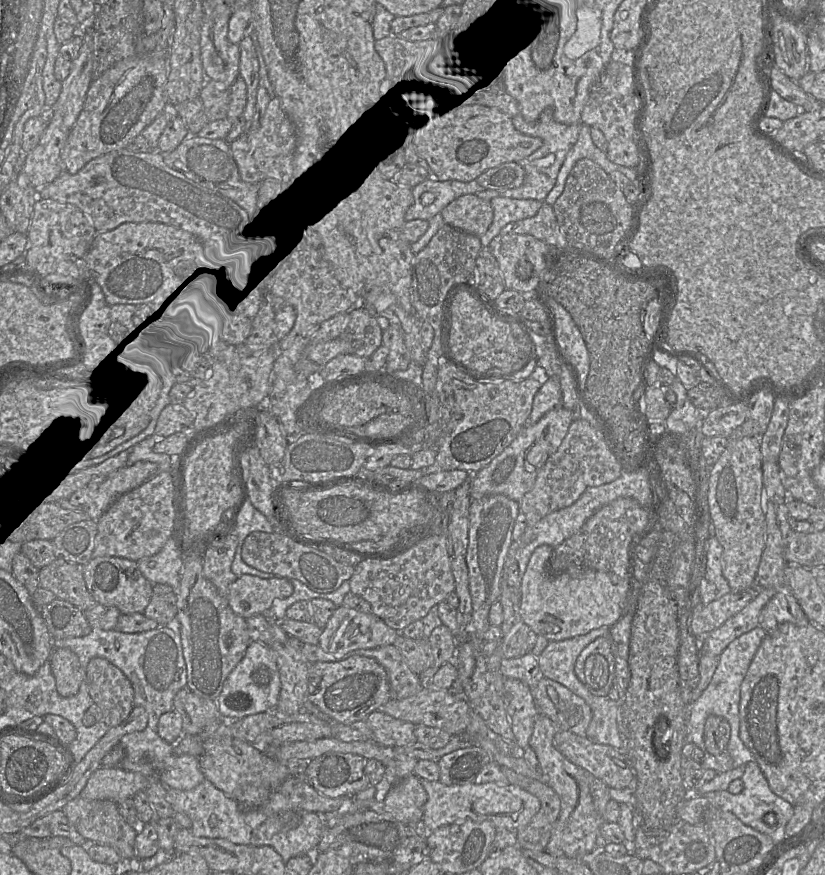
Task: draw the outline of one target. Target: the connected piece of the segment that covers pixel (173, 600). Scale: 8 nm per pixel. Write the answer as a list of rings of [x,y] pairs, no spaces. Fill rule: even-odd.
[[[153,584],[150,603],[144,614],[160,626],[174,625],[177,615],[177,594],[167,584]]]

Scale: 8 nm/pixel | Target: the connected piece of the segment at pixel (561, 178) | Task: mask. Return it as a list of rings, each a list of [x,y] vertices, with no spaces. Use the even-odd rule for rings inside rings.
[[[582,124],[579,130],[579,135],[576,143],[568,151],[565,160],[559,170],[554,187],[546,196],[544,202],[549,205],[554,205],[558,197],[562,194],[566,179],[575,165],[575,163],[582,158],[588,158],[599,166],[601,166],[607,173],[618,170],[619,165],[610,161],[605,152],[600,150],[592,141],[590,135],[590,127]]]

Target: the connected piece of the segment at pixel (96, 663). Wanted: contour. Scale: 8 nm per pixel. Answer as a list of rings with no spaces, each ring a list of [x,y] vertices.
[[[101,657],[92,658],[87,666],[86,681],[93,701],[101,708],[108,727],[125,721],[134,707],[134,688],[126,675]]]

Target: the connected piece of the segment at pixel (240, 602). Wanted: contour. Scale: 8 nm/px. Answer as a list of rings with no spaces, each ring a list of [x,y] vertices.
[[[245,574],[231,583],[227,601],[237,615],[247,619],[256,614],[267,613],[274,599],[287,598],[293,590],[293,585],[287,578],[261,579]]]

